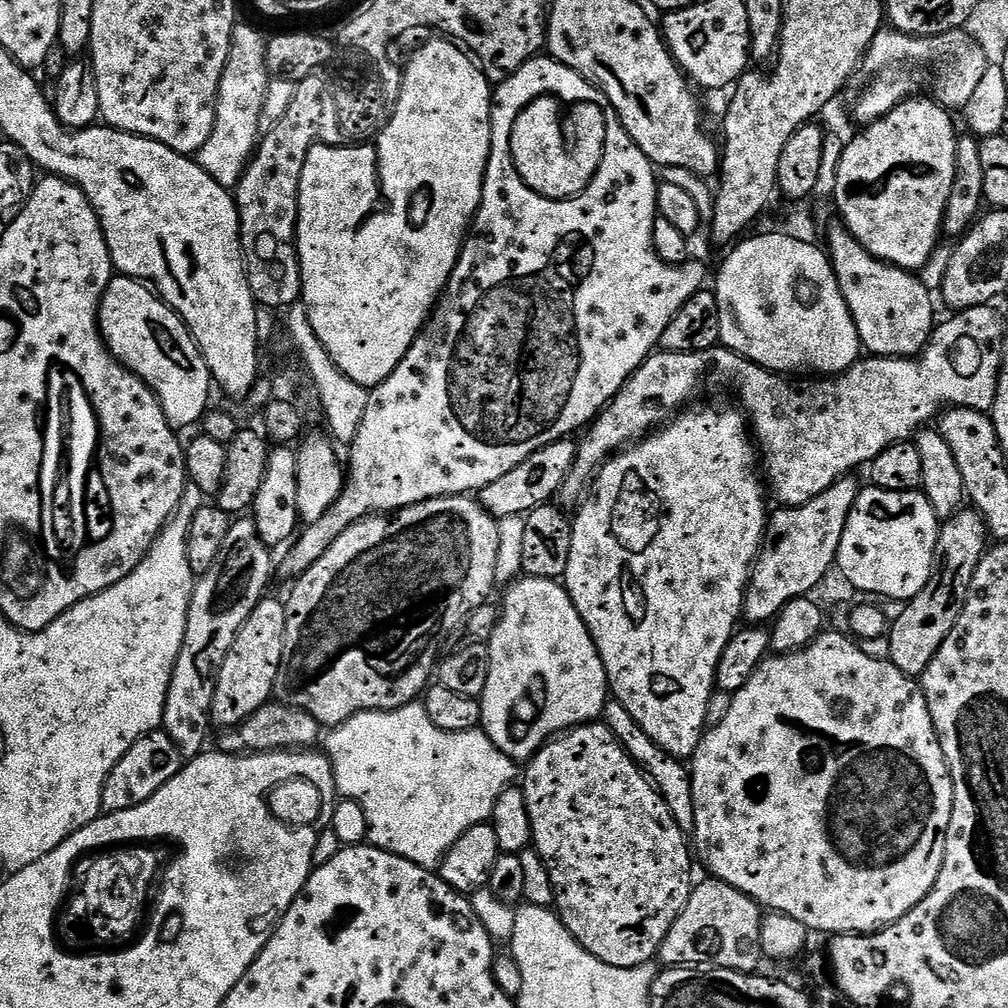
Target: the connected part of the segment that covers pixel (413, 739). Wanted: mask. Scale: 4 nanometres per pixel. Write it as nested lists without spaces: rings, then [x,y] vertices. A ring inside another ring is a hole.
[[[413,702],[385,712],[359,712],[351,716],[345,724],[335,725],[329,732],[332,733],[329,736],[327,733],[323,737],[322,748],[328,761],[332,764],[336,791],[343,799],[353,800],[358,802],[358,806],[362,806],[362,814],[366,814],[366,826],[368,827],[367,843],[371,847],[381,848],[429,870],[435,869],[439,865],[450,850],[450,846],[454,846],[454,842],[458,842],[458,838],[462,838],[462,834],[466,834],[466,830],[470,830],[470,826],[478,826],[491,821],[494,802],[498,802],[498,798],[507,788],[513,787],[515,780],[512,779],[515,776],[517,779],[518,776],[517,761],[502,754],[502,750],[498,750],[498,746],[494,746],[494,742],[490,742],[490,738],[480,728],[472,728],[469,732],[438,730],[438,726],[434,726],[434,722],[430,722],[430,714],[426,714],[424,705],[420,702]]]

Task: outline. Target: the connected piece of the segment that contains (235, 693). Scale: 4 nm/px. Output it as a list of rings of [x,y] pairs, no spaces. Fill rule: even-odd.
[[[271,598],[260,600],[258,606],[254,606],[250,618],[246,618],[242,630],[238,630],[238,638],[234,638],[234,646],[230,646],[226,662],[222,662],[212,707],[212,723],[217,729],[227,730],[235,724],[240,724],[246,718],[250,718],[254,710],[258,710],[273,699],[272,691],[276,685],[278,670],[282,666],[282,650],[285,642],[285,601]]]

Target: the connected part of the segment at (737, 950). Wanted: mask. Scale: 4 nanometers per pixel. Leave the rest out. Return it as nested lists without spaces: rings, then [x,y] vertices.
[[[707,879],[693,887],[679,918],[672,923],[666,938],[660,943],[659,959],[664,959],[663,963],[668,966],[707,966],[755,973],[762,961],[760,905],[726,882]]]

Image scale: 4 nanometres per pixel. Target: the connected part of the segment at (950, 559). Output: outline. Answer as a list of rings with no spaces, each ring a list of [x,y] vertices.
[[[961,510],[941,523],[930,578],[919,594],[901,607],[904,609],[894,616],[886,633],[890,642],[890,661],[906,675],[922,676],[938,652],[938,646],[946,642],[946,634],[954,630],[954,622],[958,622],[958,614],[962,614],[962,606],[966,606],[974,570],[978,570],[978,562],[989,544],[984,517],[975,510]]]

